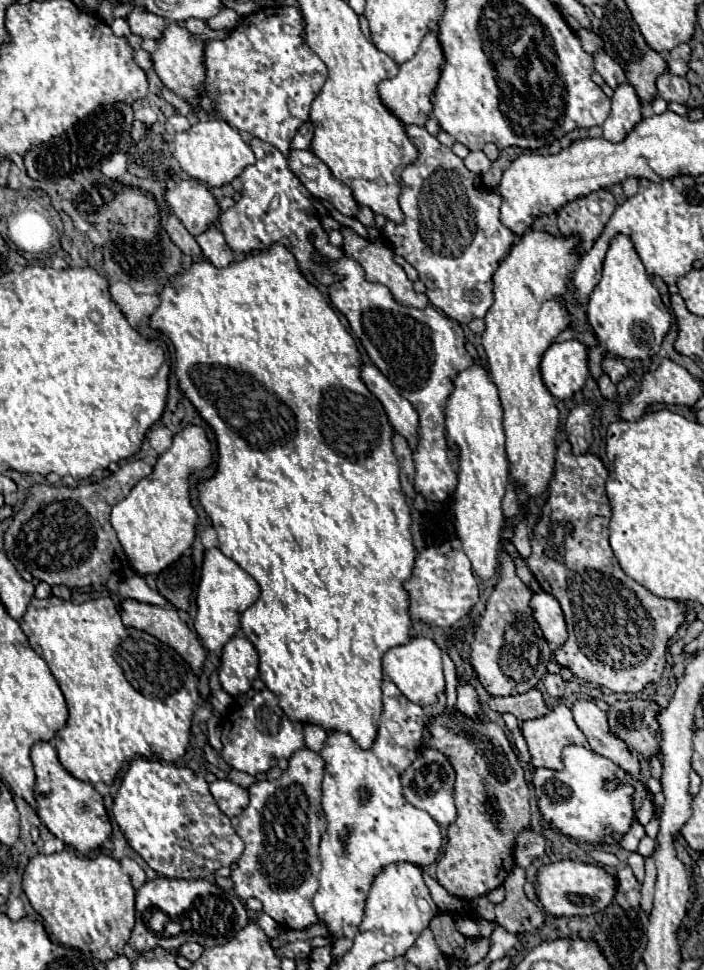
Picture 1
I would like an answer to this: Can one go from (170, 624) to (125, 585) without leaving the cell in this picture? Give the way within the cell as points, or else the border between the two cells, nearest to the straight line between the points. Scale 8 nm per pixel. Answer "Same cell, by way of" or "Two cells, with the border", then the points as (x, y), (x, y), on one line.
Two cells, with the border (122, 600), (131, 599), (134, 601), (139, 601), (140, 603), (157, 605), (158, 607), (171, 606)

